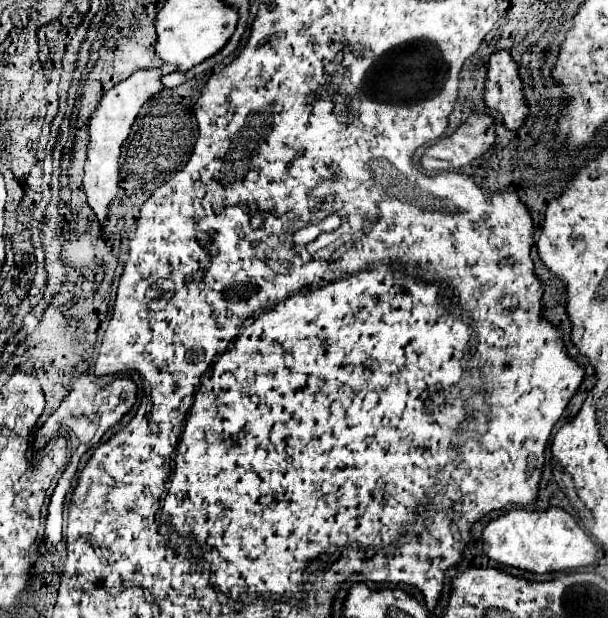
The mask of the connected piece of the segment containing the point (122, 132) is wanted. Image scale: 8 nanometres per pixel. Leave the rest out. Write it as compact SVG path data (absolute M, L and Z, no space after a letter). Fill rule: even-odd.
M165 64L163 68L139 70L139 72L131 74L127 80L123 80L117 86L113 86L101 98L95 114L89 120L91 142L89 142L89 148L87 148L89 156L87 156L87 164L85 164L83 188L85 188L85 194L87 194L87 204L93 208L93 212L95 212L95 216L97 216L101 226L105 226L109 204L117 196L117 190L119 190L119 156L121 156L121 146L129 138L129 132L131 132L135 120L139 118L141 106L163 90L161 76L167 74L167 72L173 72L173 70L177 70L175 64Z

